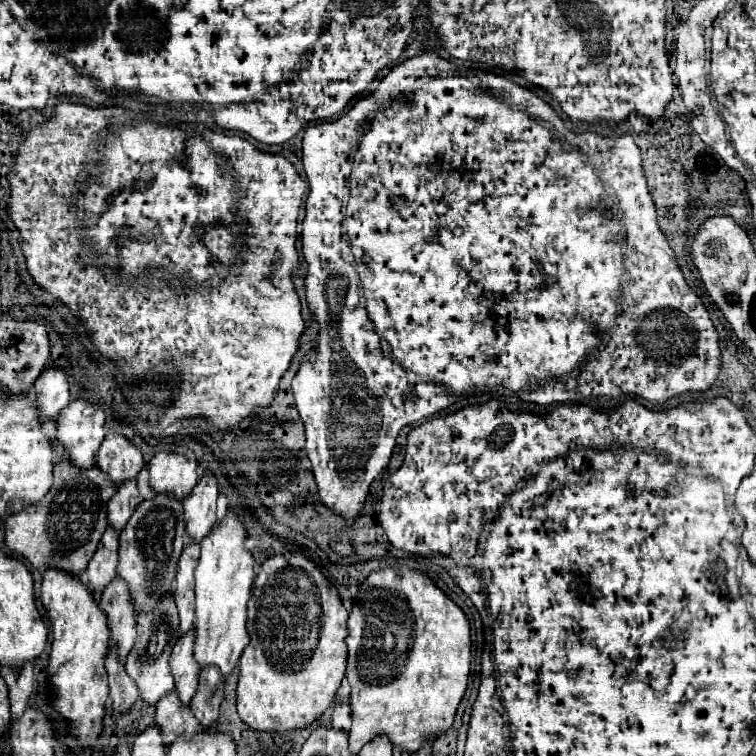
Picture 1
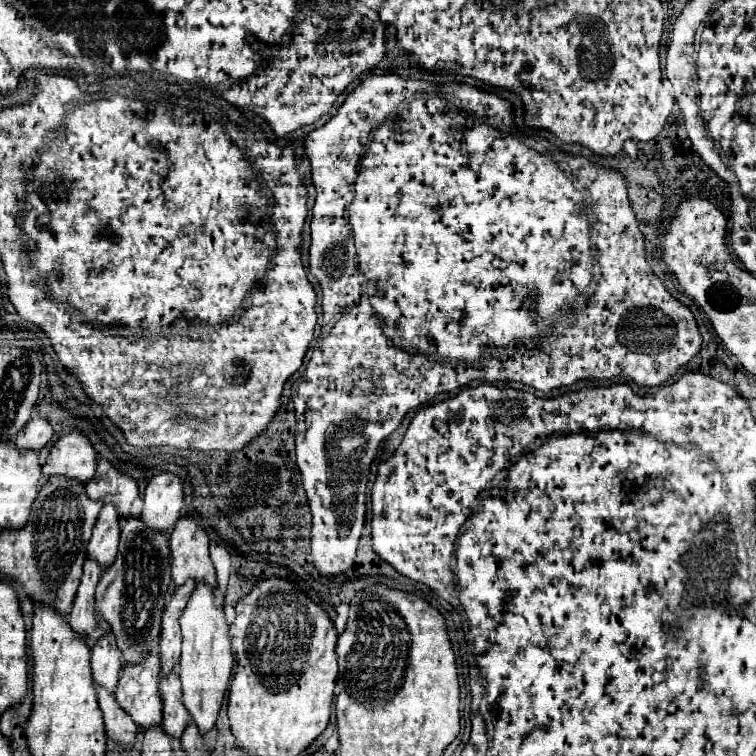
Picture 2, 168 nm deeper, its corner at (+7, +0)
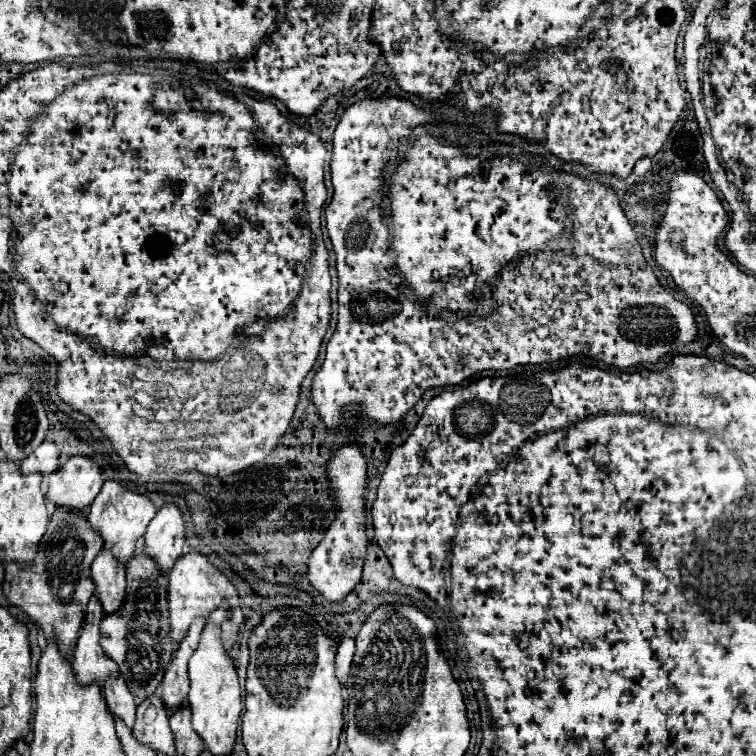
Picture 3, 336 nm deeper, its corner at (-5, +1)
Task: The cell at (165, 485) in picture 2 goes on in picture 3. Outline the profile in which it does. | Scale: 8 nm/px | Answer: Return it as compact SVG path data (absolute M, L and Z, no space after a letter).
M164 504L148 524L144 534L146 554L156 558L162 570L170 570L176 558L188 550L188 538L184 530L184 514L176 504Z

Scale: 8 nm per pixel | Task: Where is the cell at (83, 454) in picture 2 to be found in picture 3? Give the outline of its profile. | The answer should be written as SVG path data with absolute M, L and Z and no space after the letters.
M70 456L62 468L44 478L50 502L84 510L92 504L104 484L104 470L90 456Z

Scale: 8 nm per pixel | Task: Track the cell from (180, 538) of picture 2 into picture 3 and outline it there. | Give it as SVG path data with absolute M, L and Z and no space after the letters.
M190 550L188 554L180 556L176 560L176 566L172 568L170 580L168 580L168 610L170 610L172 640L178 644L184 638L184 634L188 632L188 626L192 624L192 620L196 616L208 618L208 614L222 602L230 602L232 618L228 618L222 624L222 642L224 642L226 650L230 650L234 646L238 630L242 630L242 624L244 624L244 614L240 608L240 598L238 598L236 588L226 578L226 574L220 572L218 568L214 568L214 564L208 560L208 556L200 554L198 550Z

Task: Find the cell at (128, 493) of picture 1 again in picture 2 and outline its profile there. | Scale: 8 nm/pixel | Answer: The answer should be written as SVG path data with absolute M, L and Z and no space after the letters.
M108 503L102 507L92 537L88 541L86 557L96 559L102 569L108 569L118 553L118 537L120 537L120 521L116 509Z

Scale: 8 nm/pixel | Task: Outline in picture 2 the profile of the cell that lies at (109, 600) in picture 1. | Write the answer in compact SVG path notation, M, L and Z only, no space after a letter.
M106 633L94 647L92 647L92 677L94 683L100 687L108 687L108 691L116 691L118 671L120 671L120 651L112 633Z

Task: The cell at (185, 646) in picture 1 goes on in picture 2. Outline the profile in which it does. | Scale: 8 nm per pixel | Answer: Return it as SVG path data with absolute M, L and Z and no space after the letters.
M178 667L166 679L160 679L160 699L162 699L162 727L170 737L182 737L186 725L190 723L190 715L182 703L182 689L178 679Z

